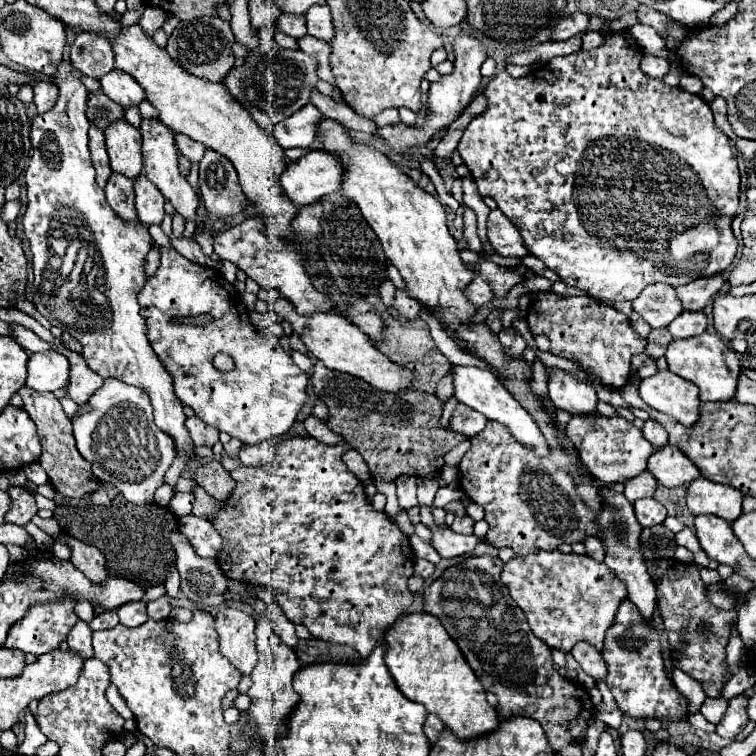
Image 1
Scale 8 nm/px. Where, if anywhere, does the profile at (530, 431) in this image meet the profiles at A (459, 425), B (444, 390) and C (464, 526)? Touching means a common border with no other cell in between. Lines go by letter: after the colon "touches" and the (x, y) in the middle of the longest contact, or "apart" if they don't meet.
A: touches (476, 409)
B: touches (452, 382)
C: apart

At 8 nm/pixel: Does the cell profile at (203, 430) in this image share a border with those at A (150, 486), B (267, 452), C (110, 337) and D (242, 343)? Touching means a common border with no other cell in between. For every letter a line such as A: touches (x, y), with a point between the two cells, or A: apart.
A: apart
B: apart
C: touches (189, 433)
D: touches (207, 423)

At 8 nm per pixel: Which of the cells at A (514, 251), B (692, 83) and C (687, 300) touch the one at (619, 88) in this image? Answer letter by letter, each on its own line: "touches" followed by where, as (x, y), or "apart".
A: touches (516, 227)
B: touches (688, 91)
C: touches (696, 279)

